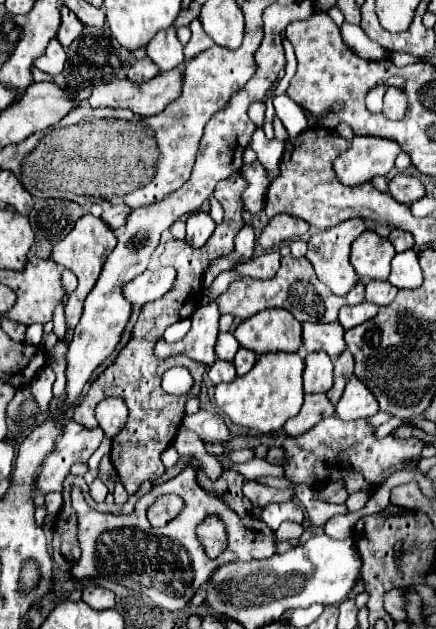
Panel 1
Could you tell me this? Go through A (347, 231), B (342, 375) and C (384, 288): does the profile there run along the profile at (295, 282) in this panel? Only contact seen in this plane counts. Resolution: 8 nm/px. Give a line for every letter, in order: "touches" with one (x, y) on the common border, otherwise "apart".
A: touches (326, 284)
B: apart
C: touches (365, 290)

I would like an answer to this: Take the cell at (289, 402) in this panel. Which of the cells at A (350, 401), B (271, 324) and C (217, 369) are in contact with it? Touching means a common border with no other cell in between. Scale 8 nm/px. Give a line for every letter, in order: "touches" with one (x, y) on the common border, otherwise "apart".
A: apart
B: touches (279, 352)
C: touches (226, 382)

